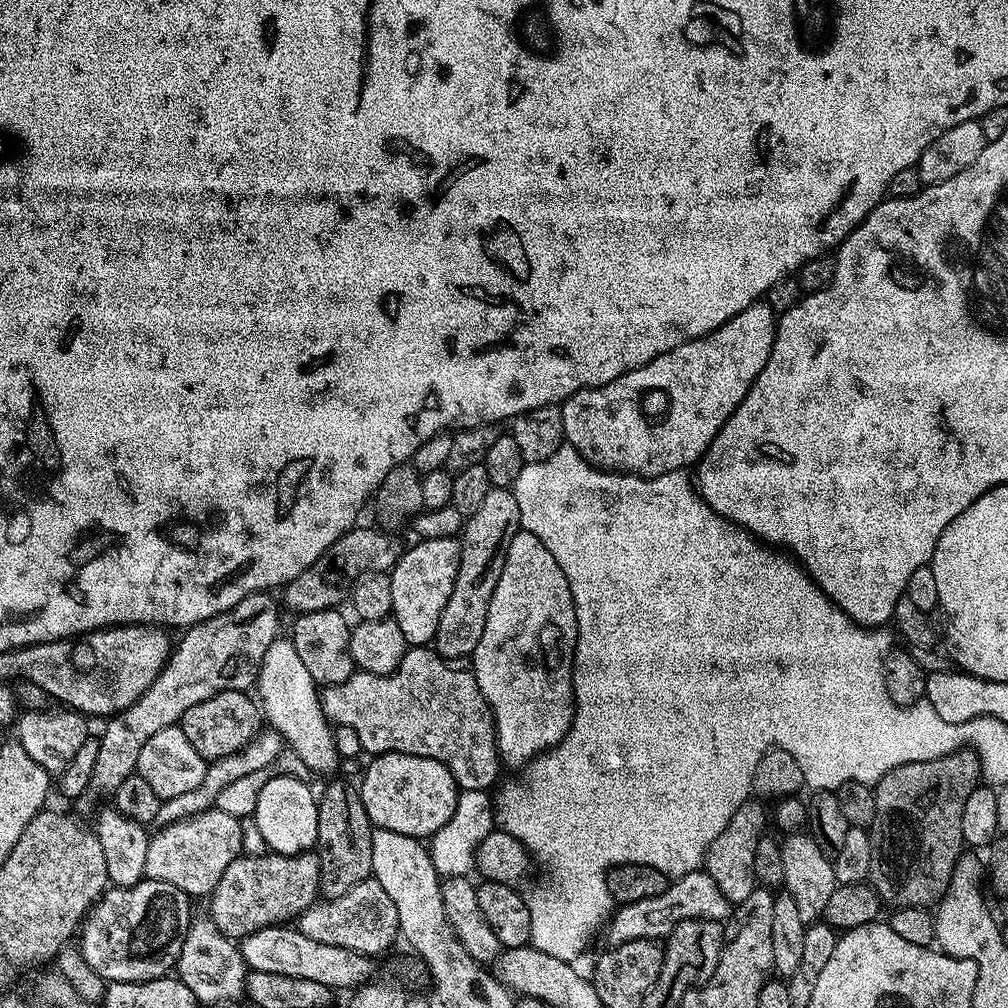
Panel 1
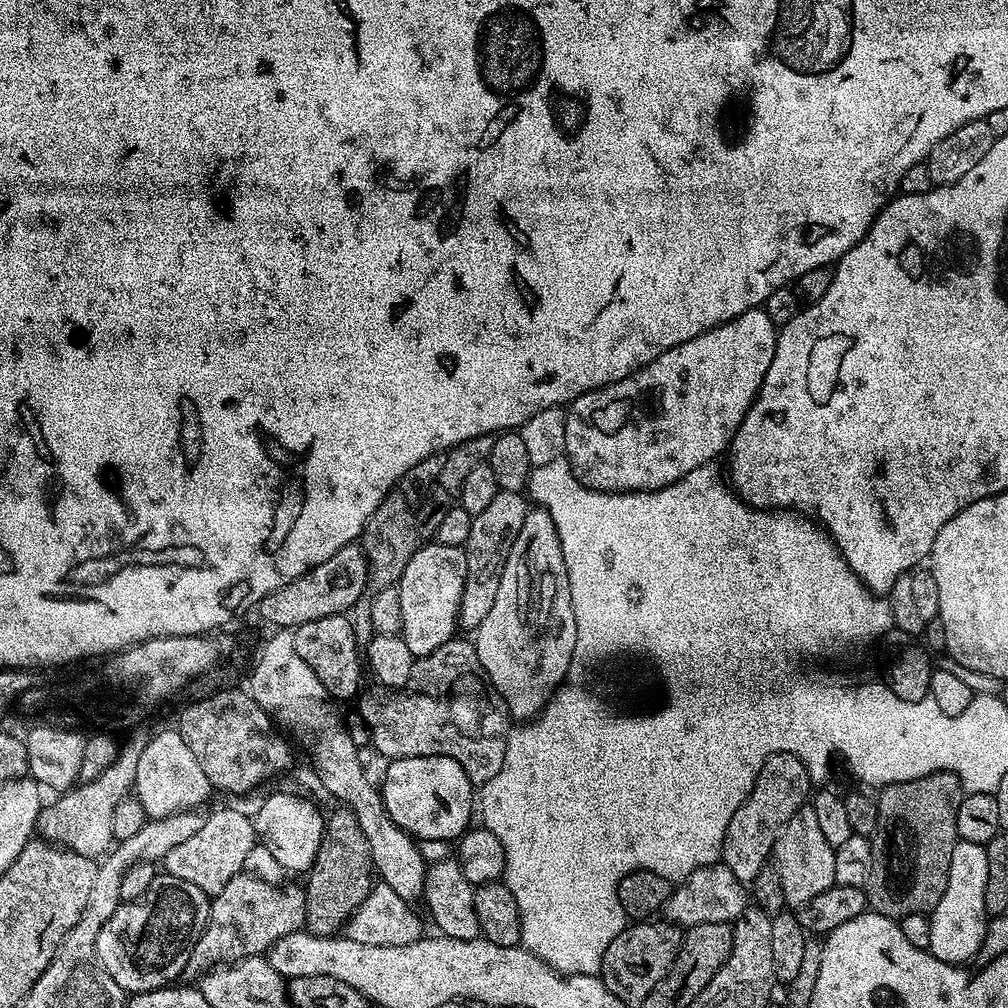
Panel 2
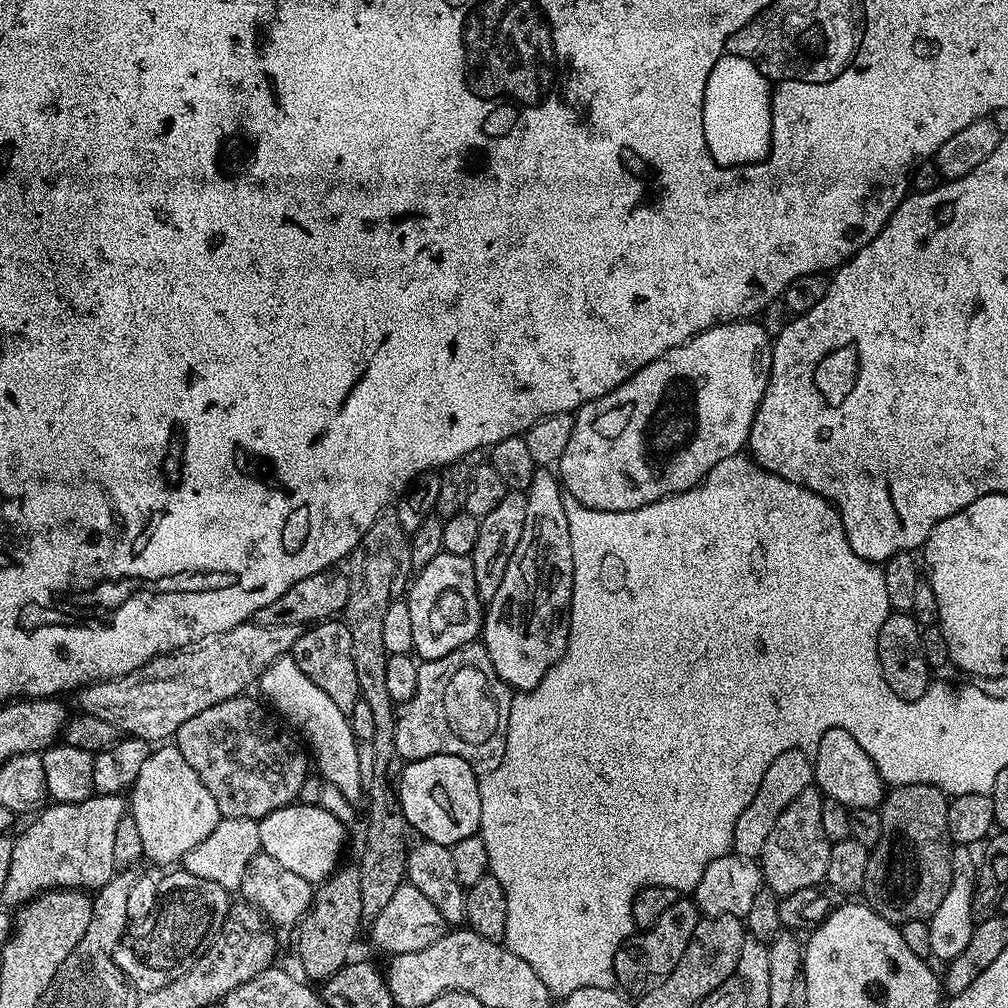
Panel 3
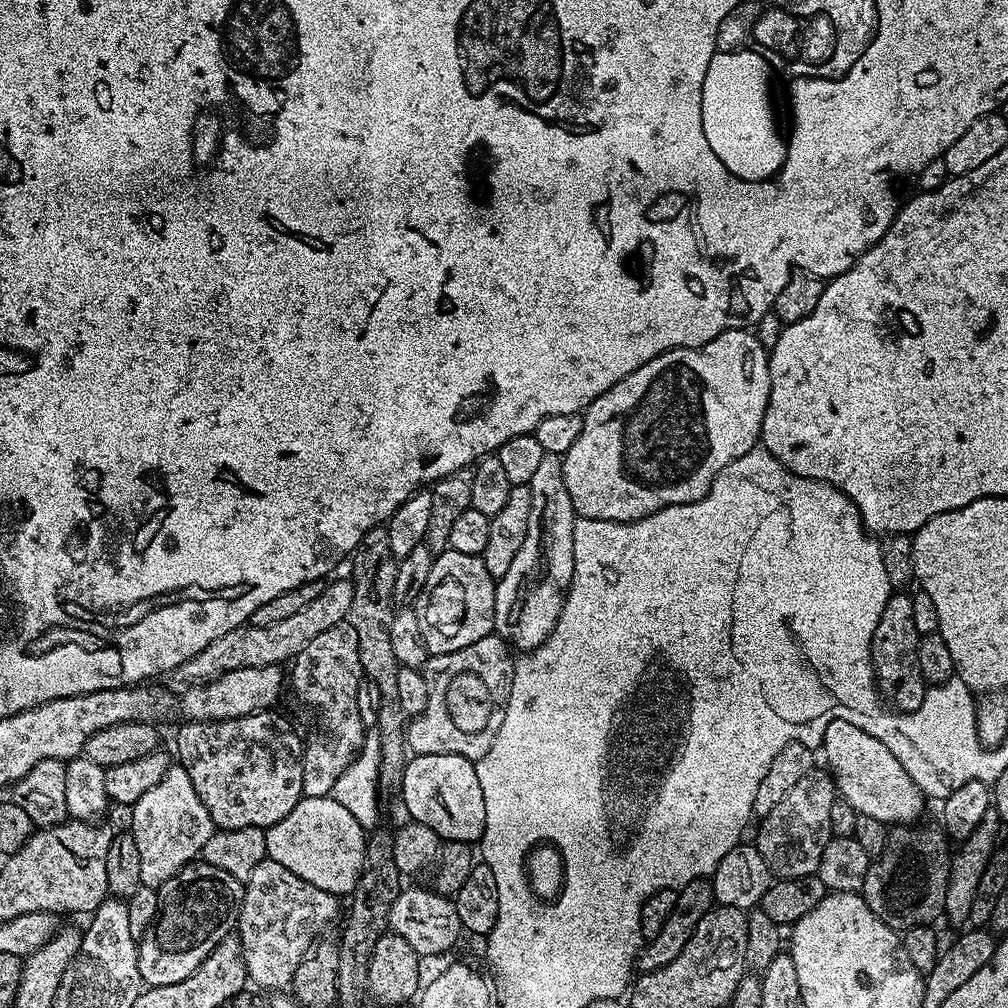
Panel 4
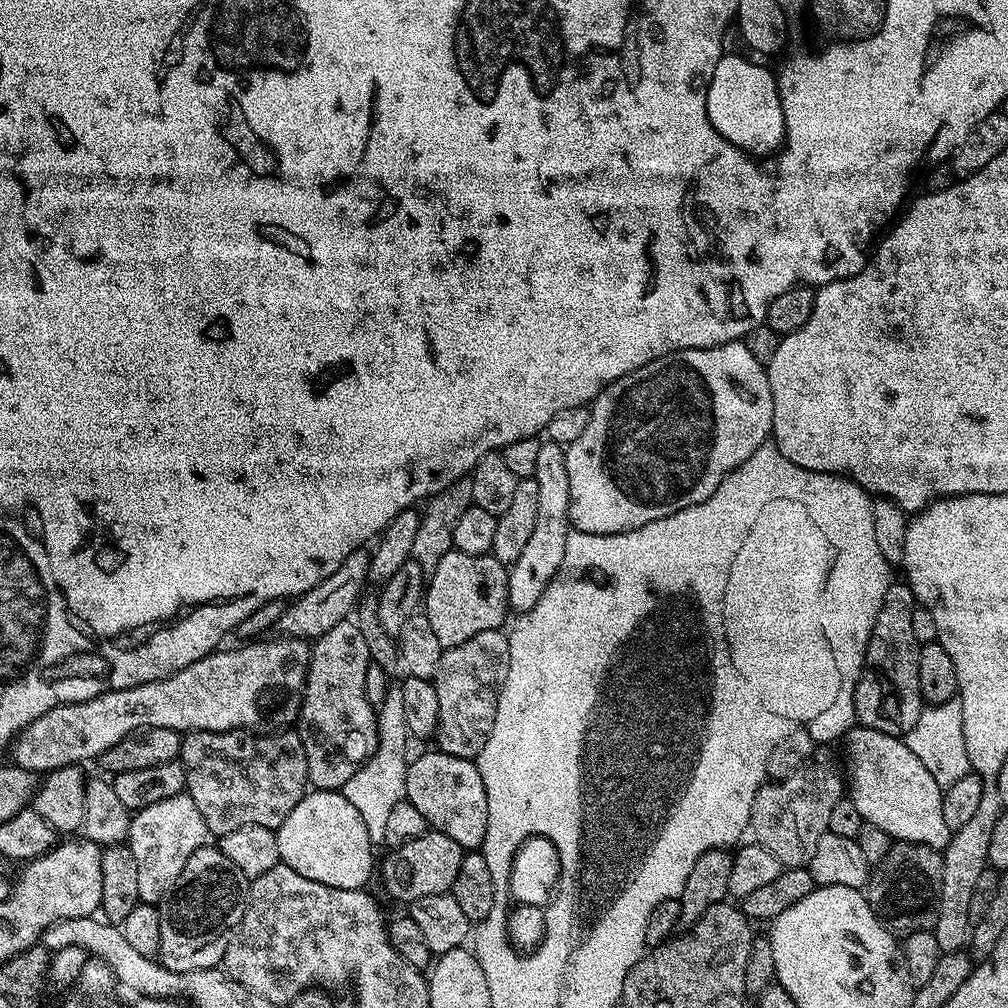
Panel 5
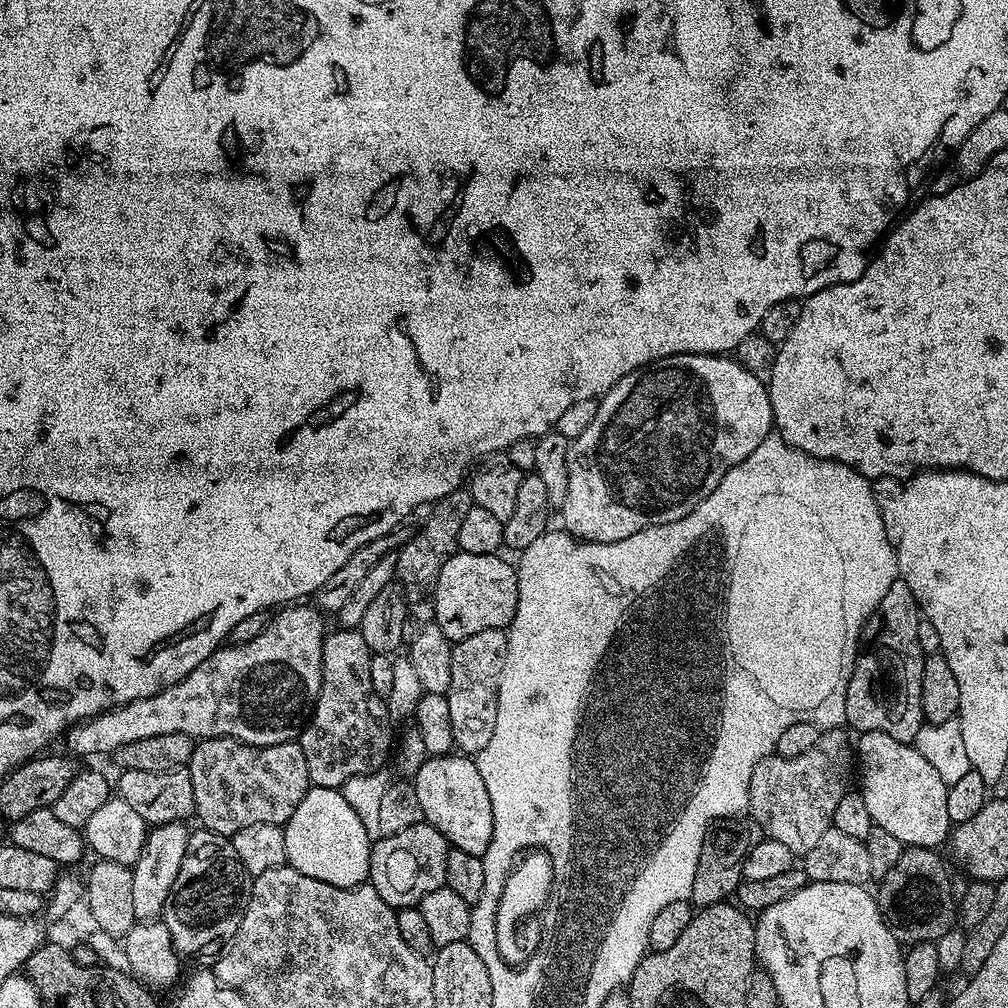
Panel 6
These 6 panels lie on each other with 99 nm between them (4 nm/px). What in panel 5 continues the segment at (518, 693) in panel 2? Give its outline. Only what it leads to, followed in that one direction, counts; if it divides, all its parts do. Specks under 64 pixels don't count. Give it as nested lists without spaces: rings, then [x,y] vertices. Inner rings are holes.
[[[551,442],[541,443],[538,450],[538,470],[534,477],[538,482],[538,523],[534,525],[522,555],[510,565],[508,573],[508,606],[515,611],[517,608],[520,614],[529,612],[538,598],[542,598],[548,583],[559,572],[566,554],[566,538],[570,531],[570,478],[566,478],[565,451],[565,445]]]

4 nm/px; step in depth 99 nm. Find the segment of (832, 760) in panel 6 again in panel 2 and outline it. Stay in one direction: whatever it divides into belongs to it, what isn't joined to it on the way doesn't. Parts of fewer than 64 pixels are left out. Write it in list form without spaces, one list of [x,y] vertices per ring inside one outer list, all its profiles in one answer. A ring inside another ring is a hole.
[[[811,806],[798,809],[794,818],[790,818],[790,822],[786,822],[776,836],[770,857],[771,867],[778,870],[778,879],[782,882],[785,905],[798,910],[806,902],[818,898],[822,890],[830,890],[836,883],[835,857],[836,850],[830,846],[830,842],[826,842]]]

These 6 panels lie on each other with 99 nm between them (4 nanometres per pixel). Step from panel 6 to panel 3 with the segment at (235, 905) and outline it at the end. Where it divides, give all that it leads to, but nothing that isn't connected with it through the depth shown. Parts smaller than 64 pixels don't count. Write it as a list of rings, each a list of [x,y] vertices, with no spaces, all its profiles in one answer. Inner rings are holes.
[[[177,870],[169,876],[159,877],[156,909],[129,927],[126,935],[116,945],[114,953],[121,974],[128,979],[137,993],[162,990],[162,986],[174,982],[174,978],[186,974],[186,970],[194,966],[194,962],[203,954],[212,937],[220,931],[230,907],[228,896],[230,896],[229,889],[223,888],[218,882],[210,882],[210,878],[198,878],[198,874]]]

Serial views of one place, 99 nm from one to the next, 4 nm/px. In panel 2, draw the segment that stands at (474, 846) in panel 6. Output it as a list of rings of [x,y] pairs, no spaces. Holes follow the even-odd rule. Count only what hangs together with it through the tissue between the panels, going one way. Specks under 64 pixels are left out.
[[[415,756],[391,761],[387,766],[384,784],[379,785],[380,797],[392,821],[409,836],[420,842],[455,841],[468,831],[474,820],[474,785],[454,758]]]

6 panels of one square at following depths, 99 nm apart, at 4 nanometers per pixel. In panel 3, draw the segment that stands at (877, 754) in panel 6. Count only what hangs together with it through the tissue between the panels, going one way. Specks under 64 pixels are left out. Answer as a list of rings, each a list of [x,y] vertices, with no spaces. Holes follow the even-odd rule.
[[[832,727],[822,734],[822,738],[816,744],[812,752],[813,783],[815,787],[830,800],[836,800],[846,805],[848,809],[877,809],[883,803],[886,795],[886,785],[878,774],[873,760],[860,746],[844,727]]]

